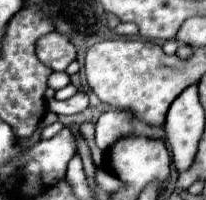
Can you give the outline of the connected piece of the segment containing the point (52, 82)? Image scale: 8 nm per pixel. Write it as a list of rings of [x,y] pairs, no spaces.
[[[53,72],[49,76],[49,88],[53,88],[53,90],[59,90],[59,88],[63,88],[67,84],[71,84],[71,78],[69,78],[67,72]]]

